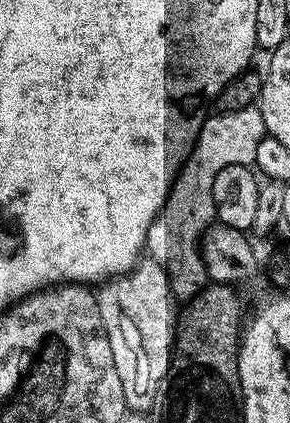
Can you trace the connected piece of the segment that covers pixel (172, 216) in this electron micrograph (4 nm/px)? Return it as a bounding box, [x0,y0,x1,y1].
[146,105,266,299]

